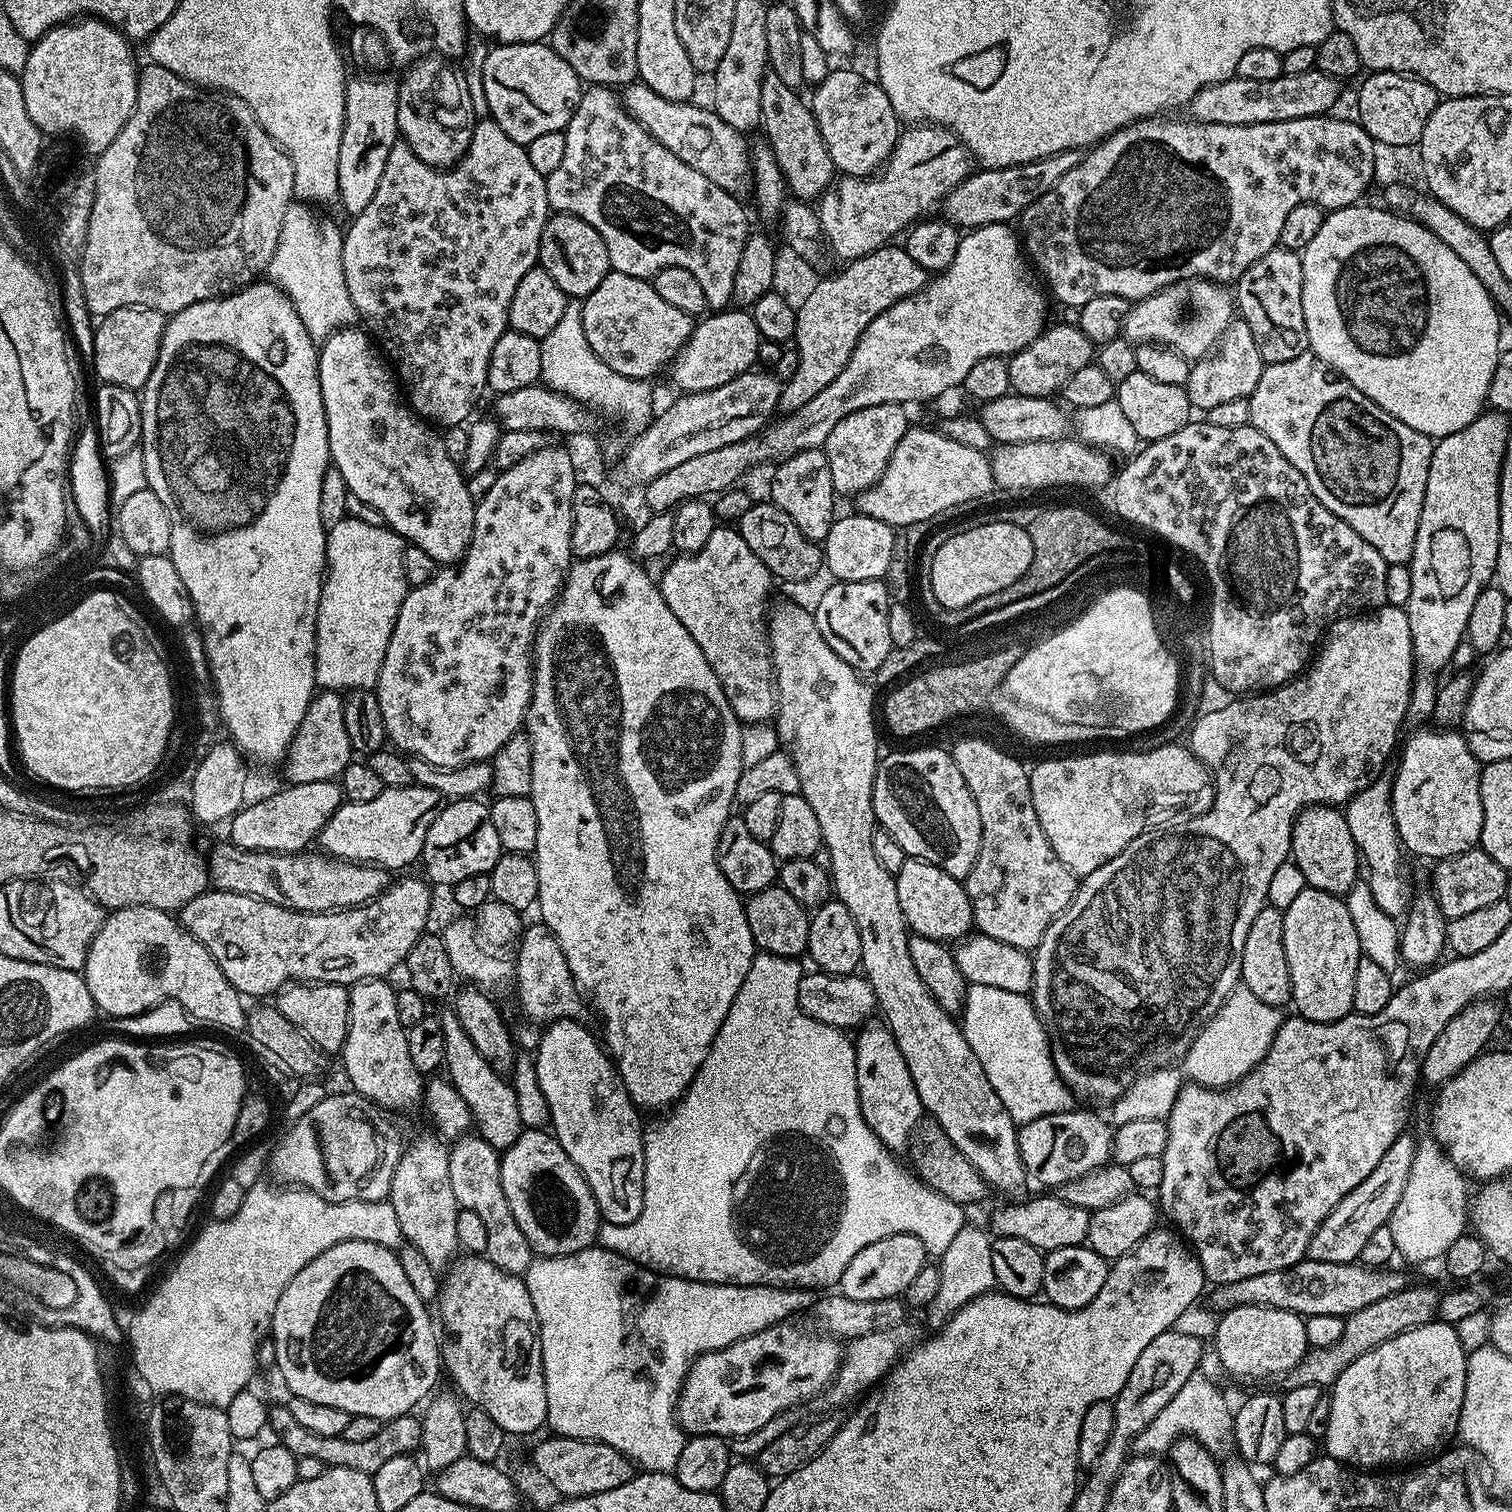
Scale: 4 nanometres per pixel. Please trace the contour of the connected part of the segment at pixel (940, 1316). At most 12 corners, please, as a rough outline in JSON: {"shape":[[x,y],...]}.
{"shape":[[958,1230],[939,1259],[938,1295],[924,1309],[939,1330],[995,1289],[989,1233]]}

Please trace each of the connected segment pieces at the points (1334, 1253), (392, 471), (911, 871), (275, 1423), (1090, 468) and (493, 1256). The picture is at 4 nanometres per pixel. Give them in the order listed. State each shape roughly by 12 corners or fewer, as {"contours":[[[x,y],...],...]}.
{"contours":[[[1403,1132],[1315,1231],[1307,1259],[1355,1263],[1402,1198]],[[367,331],[319,345],[328,455],[437,565],[477,501]],[[925,860],[895,873],[917,936],[959,942],[973,931],[963,883]],[[287,1406],[269,1411],[275,1443],[297,1458],[369,1474],[421,1447],[421,1417],[383,1421],[346,1442],[302,1427]],[[1079,438],[996,444],[993,485],[1100,488],[1113,457]],[[480,1135],[449,1147],[450,1186],[486,1225],[487,1256],[523,1277],[534,1258],[502,1194],[501,1153]]]}

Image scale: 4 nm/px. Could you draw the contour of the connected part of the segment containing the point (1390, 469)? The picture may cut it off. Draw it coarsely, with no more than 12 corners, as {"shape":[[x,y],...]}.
{"shape":[[1311,350],[1249,425],[1389,565],[1418,538],[1433,437]]}

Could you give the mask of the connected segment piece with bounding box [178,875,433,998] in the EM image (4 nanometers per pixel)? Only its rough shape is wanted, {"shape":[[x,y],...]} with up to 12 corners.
{"shape":[[433,889],[299,912],[205,890],[178,919],[245,997],[387,977]]}

